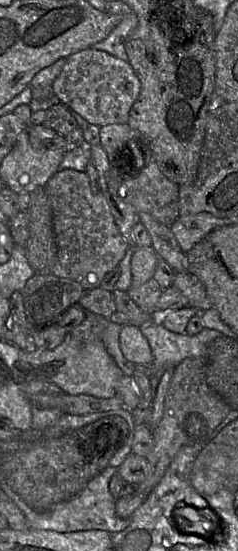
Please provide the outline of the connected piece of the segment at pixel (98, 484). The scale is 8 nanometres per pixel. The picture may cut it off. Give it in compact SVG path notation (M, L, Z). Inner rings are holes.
M106 467L100 474L94 477L79 494L69 500L60 502L49 510L37 512L35 522L29 525L30 529L69 533L88 530L102 530L110 534L118 533L130 524L130 519L122 519L116 515L116 499L109 492L109 482L116 468Z

